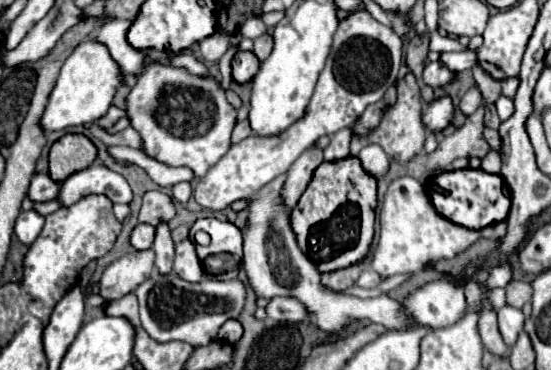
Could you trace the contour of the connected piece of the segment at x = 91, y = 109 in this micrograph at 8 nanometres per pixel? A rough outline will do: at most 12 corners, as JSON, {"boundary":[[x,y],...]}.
{"boundary":[[81,43],[63,63],[39,119],[45,133],[109,111],[119,65]]}

